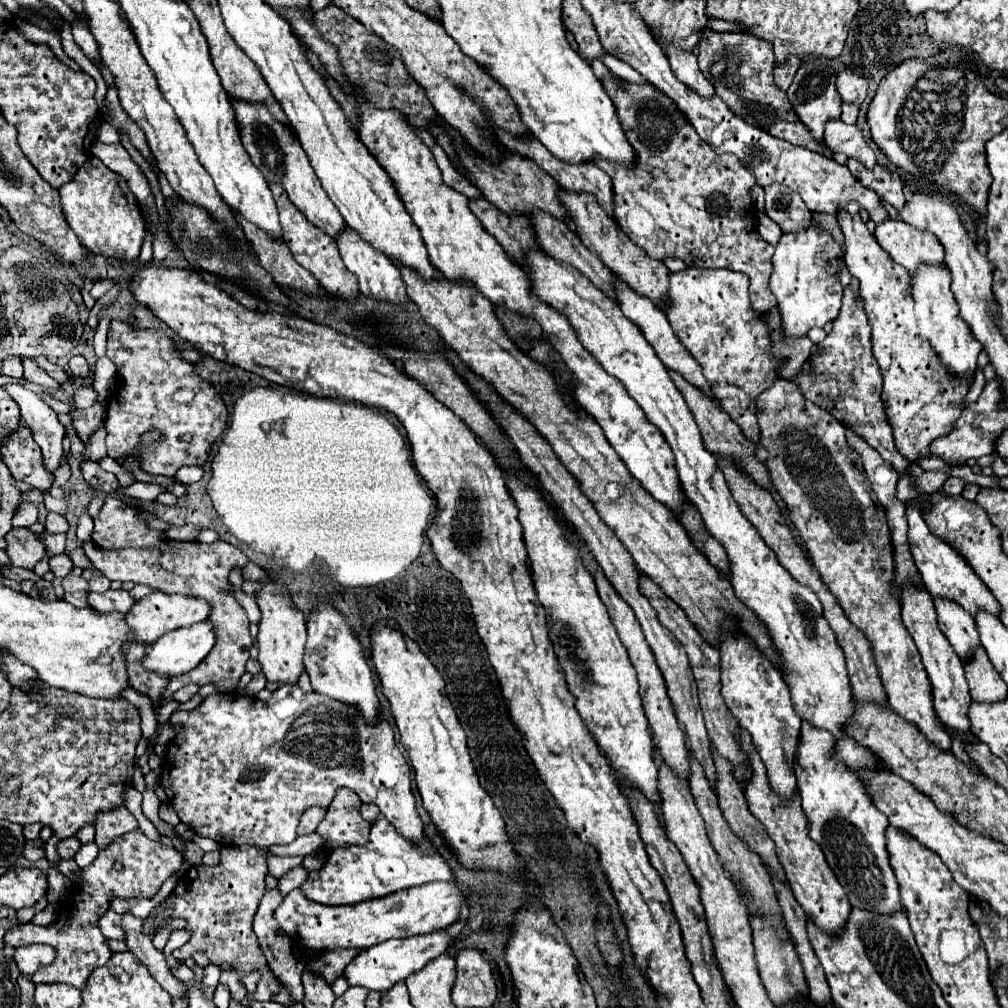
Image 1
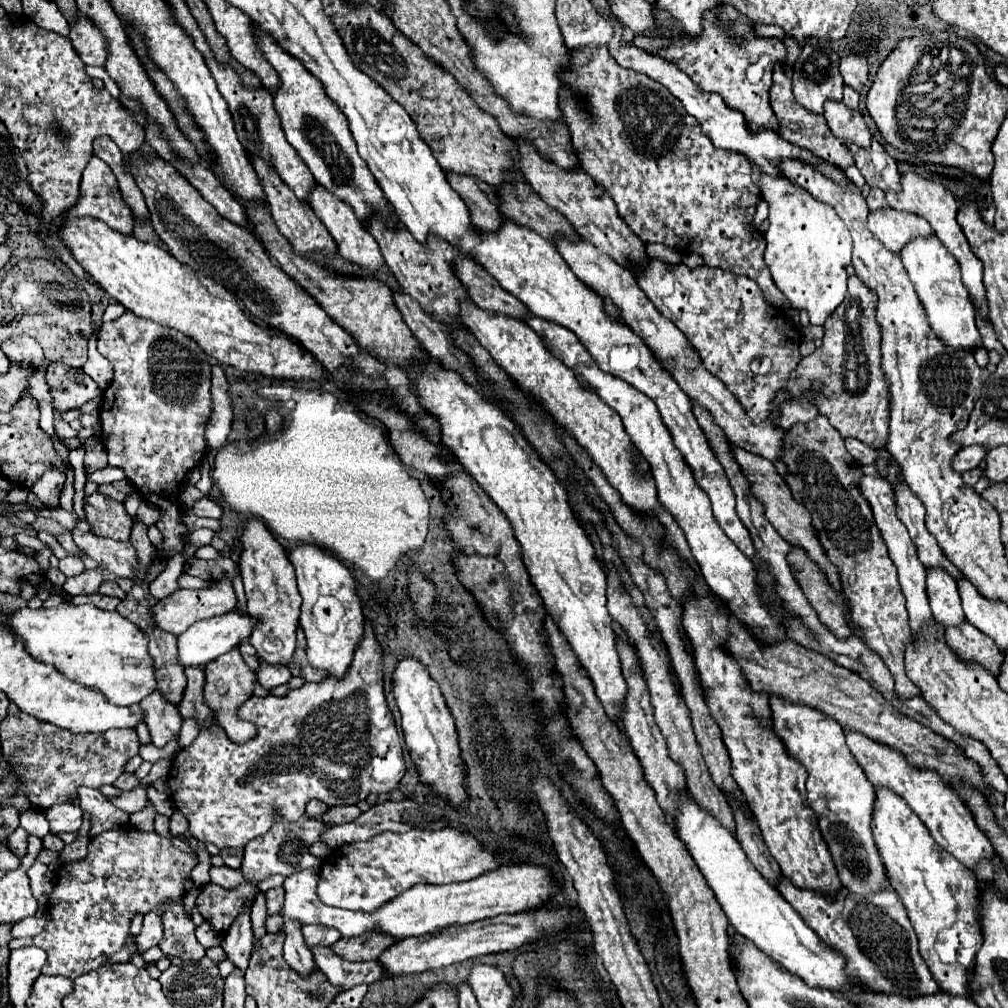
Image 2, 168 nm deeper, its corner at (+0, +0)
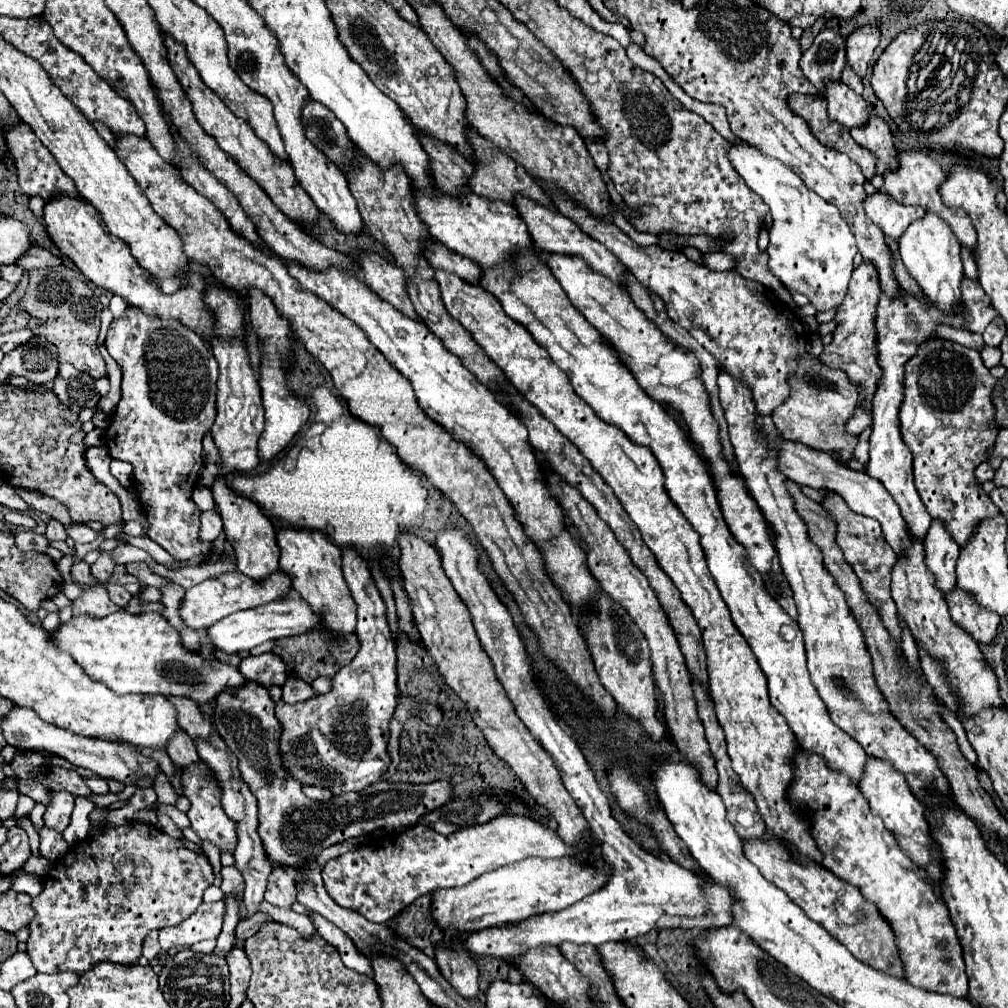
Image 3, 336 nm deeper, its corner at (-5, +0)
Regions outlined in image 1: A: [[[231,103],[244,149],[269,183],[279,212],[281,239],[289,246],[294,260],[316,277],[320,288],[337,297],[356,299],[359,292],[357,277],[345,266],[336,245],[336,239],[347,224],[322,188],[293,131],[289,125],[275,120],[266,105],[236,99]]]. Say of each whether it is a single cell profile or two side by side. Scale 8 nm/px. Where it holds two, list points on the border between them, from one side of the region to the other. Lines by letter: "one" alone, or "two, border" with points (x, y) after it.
A: two, border (269, 183), (273, 181), (278, 183), (283, 188), (287, 198), (312, 223), (335, 239)

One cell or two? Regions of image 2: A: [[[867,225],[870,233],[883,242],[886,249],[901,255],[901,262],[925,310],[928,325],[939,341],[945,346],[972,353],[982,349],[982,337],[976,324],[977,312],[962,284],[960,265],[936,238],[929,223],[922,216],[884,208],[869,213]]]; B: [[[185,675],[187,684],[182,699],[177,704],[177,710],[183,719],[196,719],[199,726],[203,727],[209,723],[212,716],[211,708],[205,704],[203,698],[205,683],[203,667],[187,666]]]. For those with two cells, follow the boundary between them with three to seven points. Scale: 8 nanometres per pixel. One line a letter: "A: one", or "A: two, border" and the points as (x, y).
A: two, border (934, 236), (912, 239), (901, 250), (901, 254)
B: one

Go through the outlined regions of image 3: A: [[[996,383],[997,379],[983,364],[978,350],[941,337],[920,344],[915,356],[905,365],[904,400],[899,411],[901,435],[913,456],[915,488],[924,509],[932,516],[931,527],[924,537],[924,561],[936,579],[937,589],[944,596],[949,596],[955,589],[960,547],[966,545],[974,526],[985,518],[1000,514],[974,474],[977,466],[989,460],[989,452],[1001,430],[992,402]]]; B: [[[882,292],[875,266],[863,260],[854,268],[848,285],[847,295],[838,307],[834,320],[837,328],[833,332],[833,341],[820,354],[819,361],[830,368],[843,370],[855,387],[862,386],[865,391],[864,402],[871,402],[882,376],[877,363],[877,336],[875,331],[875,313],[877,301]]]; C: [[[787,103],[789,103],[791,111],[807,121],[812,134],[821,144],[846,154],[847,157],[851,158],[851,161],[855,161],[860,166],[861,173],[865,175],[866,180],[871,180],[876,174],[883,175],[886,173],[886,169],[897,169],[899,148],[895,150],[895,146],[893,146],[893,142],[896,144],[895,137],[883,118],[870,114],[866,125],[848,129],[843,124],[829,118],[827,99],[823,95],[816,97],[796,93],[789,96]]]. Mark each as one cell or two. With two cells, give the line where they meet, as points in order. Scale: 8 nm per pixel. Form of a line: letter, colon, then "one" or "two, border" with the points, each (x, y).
A: two, border (932, 518), (934, 517), (942, 523), (959, 547)
B: one
C: two, border (849, 129), (850, 135), (875, 156), (875, 170), (878, 173)

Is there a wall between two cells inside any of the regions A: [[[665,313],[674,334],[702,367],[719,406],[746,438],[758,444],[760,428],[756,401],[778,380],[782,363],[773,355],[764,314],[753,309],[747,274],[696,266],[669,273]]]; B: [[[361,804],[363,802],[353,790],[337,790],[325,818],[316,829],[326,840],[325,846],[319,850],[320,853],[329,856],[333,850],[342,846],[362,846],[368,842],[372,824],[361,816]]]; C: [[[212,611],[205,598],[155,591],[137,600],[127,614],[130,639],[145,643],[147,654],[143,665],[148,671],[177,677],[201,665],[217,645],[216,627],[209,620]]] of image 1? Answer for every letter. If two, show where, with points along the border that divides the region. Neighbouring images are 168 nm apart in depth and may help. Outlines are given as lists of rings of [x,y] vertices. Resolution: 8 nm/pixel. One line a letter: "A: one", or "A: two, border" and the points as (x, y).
A: one
B: one
C: two, border (208, 619), (206, 618), (184, 627), (177, 627), (147, 645)

